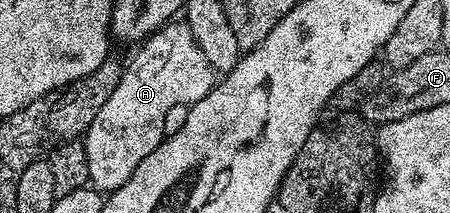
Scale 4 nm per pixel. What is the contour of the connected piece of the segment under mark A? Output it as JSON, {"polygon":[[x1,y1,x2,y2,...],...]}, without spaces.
{"polygon":[[186,21,166,22,154,34,147,35,136,50,139,51,132,56,131,63,126,63,117,88,113,88,113,96,109,96,109,100,101,104,101,112,93,116,93,124,89,124,82,139,85,156,89,160,90,185,100,192,110,192,125,184,125,180,133,176,137,164,141,164,141,160,145,160,145,156,149,156,153,148,163,143,165,115,175,102,190,104,201,100,201,96,211,91,217,81,217,72,205,60,205,54,201,52,197,40,193,40,193,32,187,27]]}

